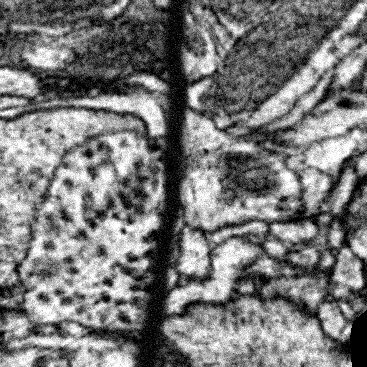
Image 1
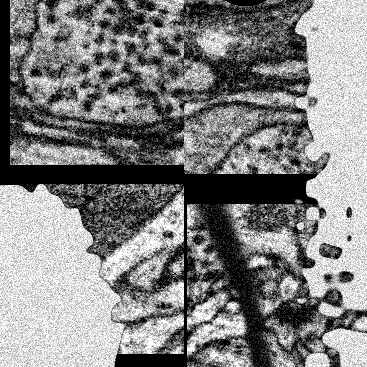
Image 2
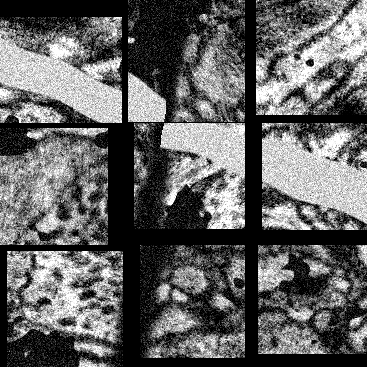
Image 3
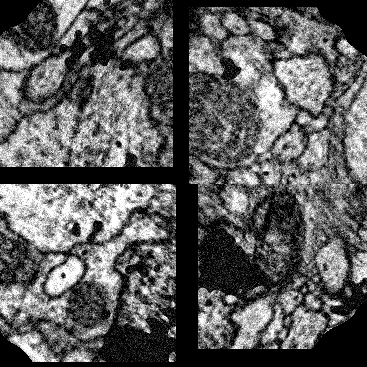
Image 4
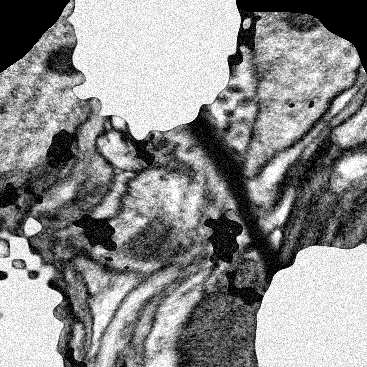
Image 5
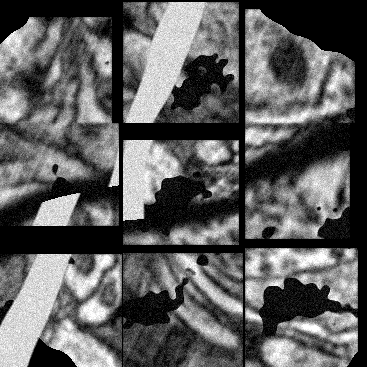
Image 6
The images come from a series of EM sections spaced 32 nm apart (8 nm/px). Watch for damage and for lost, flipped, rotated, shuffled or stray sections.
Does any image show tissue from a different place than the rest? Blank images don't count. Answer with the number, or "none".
4

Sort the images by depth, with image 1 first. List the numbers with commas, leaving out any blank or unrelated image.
1, 5, 2, 6, 3

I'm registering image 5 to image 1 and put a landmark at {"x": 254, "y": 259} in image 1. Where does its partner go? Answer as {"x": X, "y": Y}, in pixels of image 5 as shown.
{"x": 77, "y": 185}

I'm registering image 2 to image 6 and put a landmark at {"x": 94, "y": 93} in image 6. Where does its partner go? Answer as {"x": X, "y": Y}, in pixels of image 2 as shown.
{"x": 288, "y": 262}

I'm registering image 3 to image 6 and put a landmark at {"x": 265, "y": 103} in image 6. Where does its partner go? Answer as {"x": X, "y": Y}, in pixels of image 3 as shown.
{"x": 184, "y": 333}

